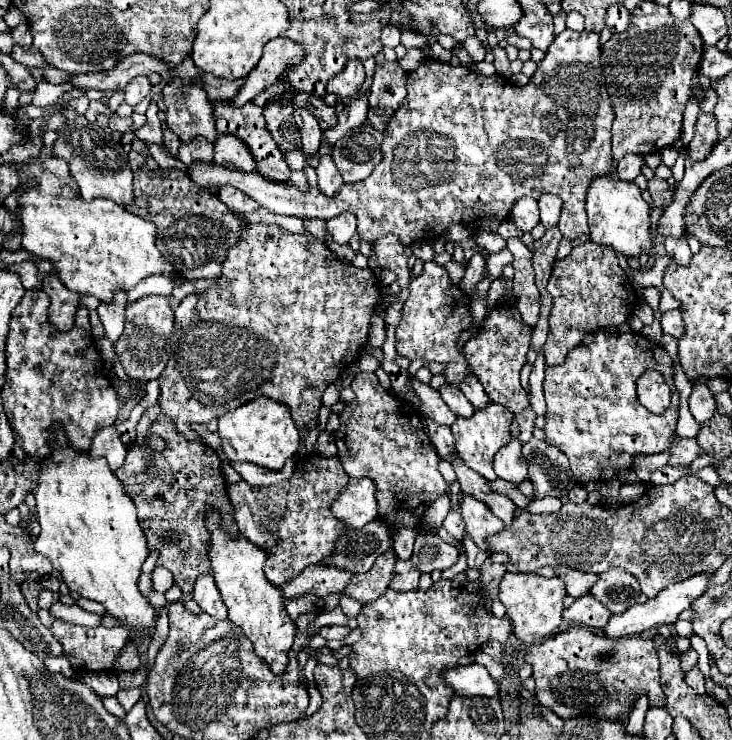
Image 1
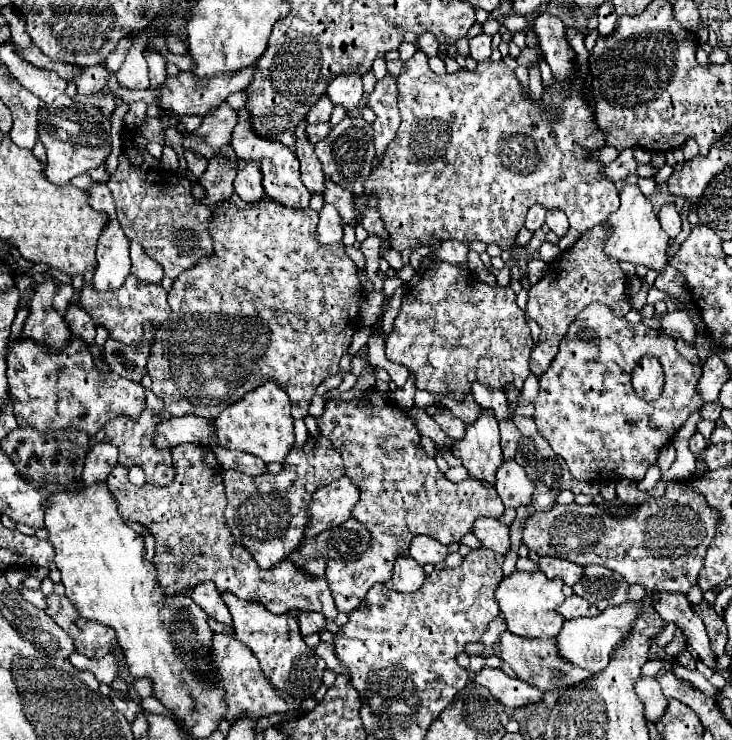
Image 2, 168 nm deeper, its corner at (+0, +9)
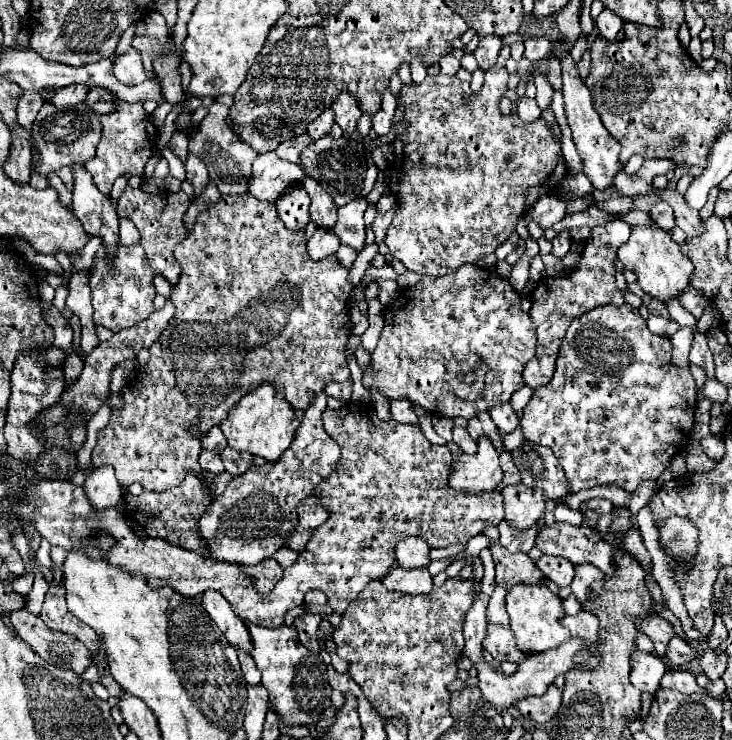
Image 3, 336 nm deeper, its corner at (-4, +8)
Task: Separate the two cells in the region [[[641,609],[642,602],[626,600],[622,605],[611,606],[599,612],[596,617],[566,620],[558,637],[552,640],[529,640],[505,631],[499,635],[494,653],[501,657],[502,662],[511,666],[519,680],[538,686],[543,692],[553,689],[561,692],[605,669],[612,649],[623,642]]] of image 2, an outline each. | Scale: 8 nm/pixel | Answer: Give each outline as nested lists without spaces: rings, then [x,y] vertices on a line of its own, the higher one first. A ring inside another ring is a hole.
[[[626,600],[622,605],[611,606],[599,612],[596,617],[566,620],[556,637],[558,656],[576,668],[585,669],[593,674],[599,673],[609,664],[612,649],[623,642],[632,629],[632,623],[637,620],[641,609],[642,602]]]
[[[505,631],[499,635],[499,642],[496,644],[494,653],[501,657],[502,662],[511,666],[519,680],[536,685],[540,691],[547,692],[553,689],[567,689],[570,685],[582,683],[585,679],[593,677],[593,673],[586,672],[585,669],[576,668],[572,664],[566,663],[558,656],[556,638],[552,640],[529,640],[527,638],[513,635],[510,631]]]

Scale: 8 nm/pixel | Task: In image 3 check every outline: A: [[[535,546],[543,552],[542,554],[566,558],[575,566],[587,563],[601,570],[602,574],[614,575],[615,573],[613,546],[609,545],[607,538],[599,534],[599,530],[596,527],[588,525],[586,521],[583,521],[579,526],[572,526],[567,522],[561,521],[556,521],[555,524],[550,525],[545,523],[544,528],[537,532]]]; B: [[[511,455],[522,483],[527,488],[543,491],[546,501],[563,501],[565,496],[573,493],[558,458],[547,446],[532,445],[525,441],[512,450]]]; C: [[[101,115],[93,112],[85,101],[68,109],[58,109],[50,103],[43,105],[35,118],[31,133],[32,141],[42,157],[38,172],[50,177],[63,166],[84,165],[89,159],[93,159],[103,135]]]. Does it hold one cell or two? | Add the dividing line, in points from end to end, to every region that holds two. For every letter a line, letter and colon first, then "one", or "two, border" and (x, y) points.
A: one
B: one
C: one

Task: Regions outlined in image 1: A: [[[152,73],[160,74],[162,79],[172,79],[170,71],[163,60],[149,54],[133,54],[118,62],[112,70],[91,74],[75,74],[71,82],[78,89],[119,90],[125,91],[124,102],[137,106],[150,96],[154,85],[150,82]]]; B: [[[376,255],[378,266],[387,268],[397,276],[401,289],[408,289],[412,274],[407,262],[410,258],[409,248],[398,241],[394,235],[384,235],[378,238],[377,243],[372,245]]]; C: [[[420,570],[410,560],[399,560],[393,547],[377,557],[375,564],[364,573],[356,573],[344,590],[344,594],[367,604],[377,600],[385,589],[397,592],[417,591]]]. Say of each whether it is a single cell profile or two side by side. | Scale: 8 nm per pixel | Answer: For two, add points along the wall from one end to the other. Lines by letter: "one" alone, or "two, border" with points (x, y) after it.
A: two, border (149, 77), (144, 74), (136, 75), (123, 89)
B: one
C: two, border (396, 557), (393, 562), (393, 572), (388, 581), (388, 588)

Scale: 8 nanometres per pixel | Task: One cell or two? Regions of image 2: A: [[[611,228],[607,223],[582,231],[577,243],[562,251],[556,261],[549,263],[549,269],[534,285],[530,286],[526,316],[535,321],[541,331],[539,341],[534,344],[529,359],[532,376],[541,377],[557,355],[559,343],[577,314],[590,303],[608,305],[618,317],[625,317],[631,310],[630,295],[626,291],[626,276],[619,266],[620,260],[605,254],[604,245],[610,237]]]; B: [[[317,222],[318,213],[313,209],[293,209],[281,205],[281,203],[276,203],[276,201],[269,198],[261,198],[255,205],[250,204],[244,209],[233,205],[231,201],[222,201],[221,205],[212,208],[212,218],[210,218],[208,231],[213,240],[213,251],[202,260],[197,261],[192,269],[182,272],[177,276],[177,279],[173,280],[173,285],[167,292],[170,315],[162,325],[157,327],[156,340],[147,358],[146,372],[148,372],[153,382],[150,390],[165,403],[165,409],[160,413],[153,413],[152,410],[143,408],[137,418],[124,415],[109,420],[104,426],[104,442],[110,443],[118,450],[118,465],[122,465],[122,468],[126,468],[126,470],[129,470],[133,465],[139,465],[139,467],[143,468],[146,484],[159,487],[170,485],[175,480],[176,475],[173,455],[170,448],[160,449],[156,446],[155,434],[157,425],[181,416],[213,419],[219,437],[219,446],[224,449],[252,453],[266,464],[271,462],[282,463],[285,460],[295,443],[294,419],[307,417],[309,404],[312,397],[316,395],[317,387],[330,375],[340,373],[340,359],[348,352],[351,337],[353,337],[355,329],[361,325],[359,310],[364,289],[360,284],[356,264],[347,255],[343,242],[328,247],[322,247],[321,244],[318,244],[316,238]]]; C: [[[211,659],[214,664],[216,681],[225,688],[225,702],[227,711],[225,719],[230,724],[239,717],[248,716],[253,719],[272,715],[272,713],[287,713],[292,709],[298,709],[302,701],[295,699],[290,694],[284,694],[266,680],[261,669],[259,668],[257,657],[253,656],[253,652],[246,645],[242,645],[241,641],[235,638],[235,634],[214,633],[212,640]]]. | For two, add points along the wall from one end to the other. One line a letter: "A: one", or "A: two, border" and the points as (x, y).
A: one
B: two, border (294, 418), (286, 394), (272, 380), (267, 380), (229, 404), (214, 420)
C: one

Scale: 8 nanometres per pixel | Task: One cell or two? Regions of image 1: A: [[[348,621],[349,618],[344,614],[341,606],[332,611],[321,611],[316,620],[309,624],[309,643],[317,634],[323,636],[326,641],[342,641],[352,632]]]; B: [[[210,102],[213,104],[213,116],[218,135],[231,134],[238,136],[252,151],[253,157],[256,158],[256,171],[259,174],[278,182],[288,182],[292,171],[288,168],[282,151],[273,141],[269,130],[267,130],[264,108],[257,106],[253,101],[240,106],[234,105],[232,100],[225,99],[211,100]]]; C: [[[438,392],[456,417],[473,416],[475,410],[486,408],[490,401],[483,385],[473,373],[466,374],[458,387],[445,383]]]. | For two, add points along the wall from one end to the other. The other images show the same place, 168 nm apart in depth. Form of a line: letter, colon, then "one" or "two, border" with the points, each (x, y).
A: two, border (347, 626), (340, 624), (324, 625), (318, 633)
B: one
C: two, border (458, 386), (458, 389), (475, 409)

